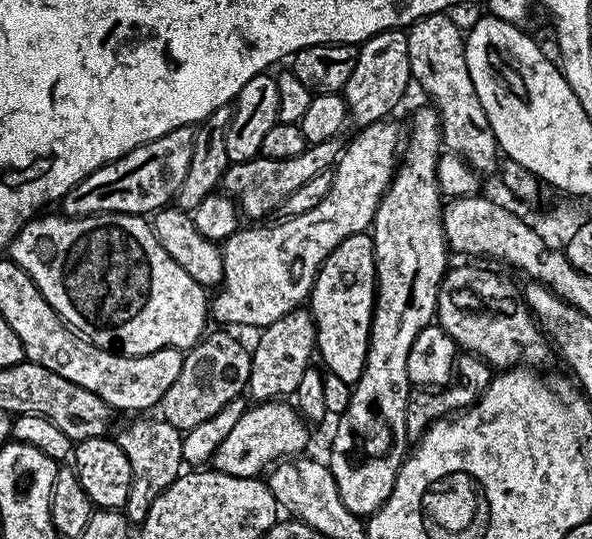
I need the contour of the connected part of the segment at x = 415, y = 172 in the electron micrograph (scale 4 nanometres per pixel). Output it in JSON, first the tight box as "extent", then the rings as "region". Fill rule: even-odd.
{"extent":[328,107,448,518],"region":[[[425,107],[410,120],[411,132],[408,132],[408,139],[400,156],[401,163],[374,215],[372,239],[376,295],[374,317],[370,323],[370,345],[366,351],[364,370],[352,385],[348,406],[337,417],[334,441],[330,444],[328,467],[332,478],[336,478],[336,490],[340,490],[340,499],[344,501],[344,506],[348,506],[348,510],[352,510],[352,514],[360,518],[369,518],[382,509],[388,494],[392,494],[392,486],[402,469],[402,461],[408,455],[406,411],[412,391],[408,378],[408,350],[412,350],[412,342],[416,342],[420,330],[435,323],[438,315],[438,291],[448,271],[448,245],[442,229],[444,197],[438,189],[438,157],[444,145],[438,114],[433,107]]]}

